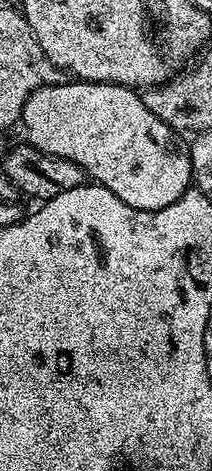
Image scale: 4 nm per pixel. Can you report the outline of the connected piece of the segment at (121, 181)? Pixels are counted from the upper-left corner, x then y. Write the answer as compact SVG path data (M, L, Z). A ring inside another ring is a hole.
M67 81L39 87L27 99L19 122L20 128L25 128L24 140L47 155L79 163L90 182L107 187L107 191L136 209L162 209L179 200L190 188L193 176L189 145L181 142L184 140L166 121L147 111L141 93L128 85L110 85L104 81Z

